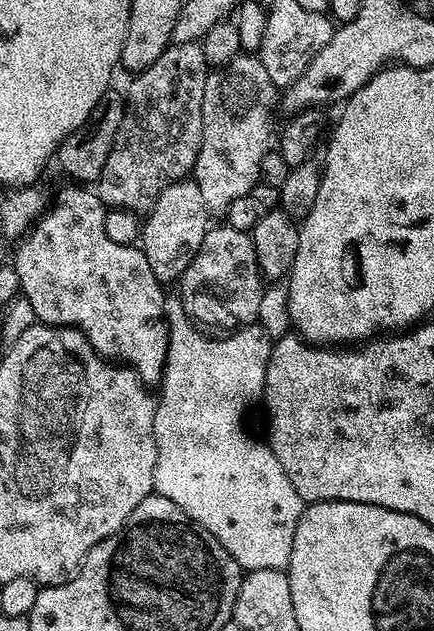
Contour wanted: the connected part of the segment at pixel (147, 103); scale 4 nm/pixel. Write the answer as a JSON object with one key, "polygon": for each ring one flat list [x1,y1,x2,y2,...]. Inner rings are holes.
{"polygon":[[201,42,174,43,166,48,148,69,133,76,134,84,130,92,125,92,126,112,120,129,114,138,112,153,104,161,104,173,100,173,96,184,96,194,107,208,119,207,125,211,145,213,160,197,168,185,185,179,193,172,196,157,200,153,202,140,202,106,204,105,204,81,208,74,208,64,202,52]]}

